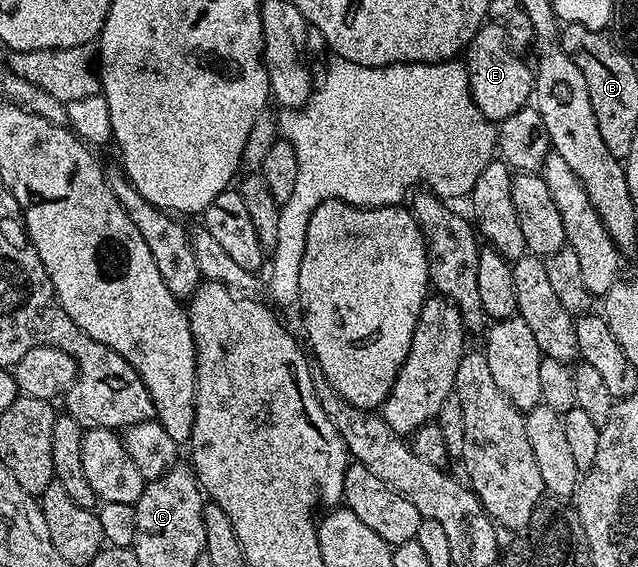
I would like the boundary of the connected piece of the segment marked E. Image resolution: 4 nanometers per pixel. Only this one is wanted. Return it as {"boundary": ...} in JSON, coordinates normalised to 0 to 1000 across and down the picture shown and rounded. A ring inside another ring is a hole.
{"boundary":[[[760,42],[740,65],[730,90],[730,115],[737,162],[743,183],[774,219],[787,217],[793,205],[806,205],[817,190],[829,185],[837,166],[837,123],[820,109],[817,97],[804,90],[790,63],[788,44]]]}

